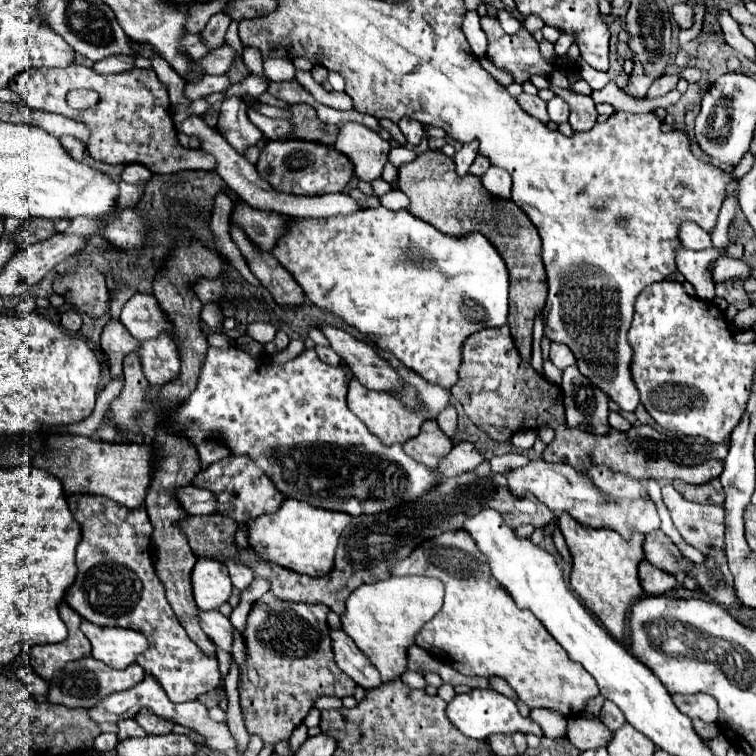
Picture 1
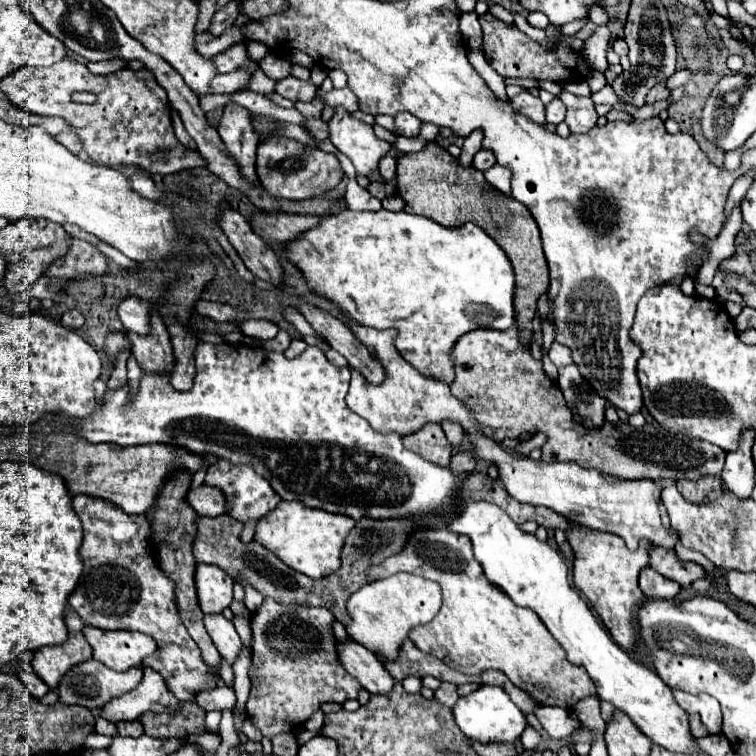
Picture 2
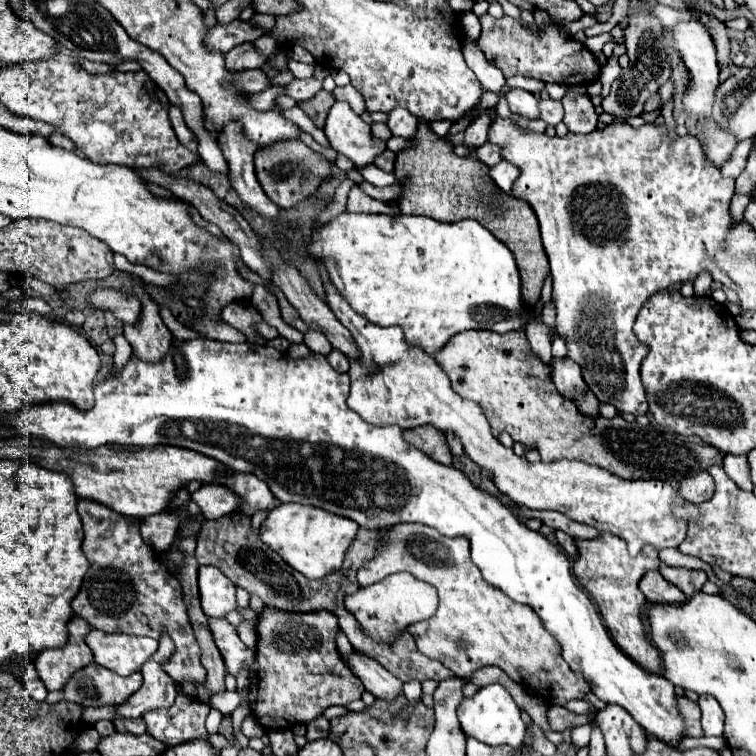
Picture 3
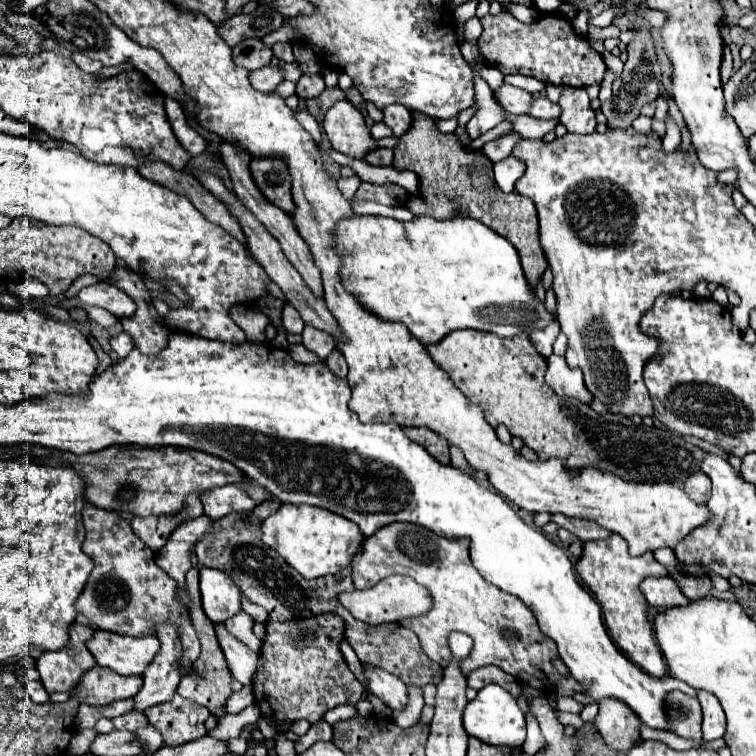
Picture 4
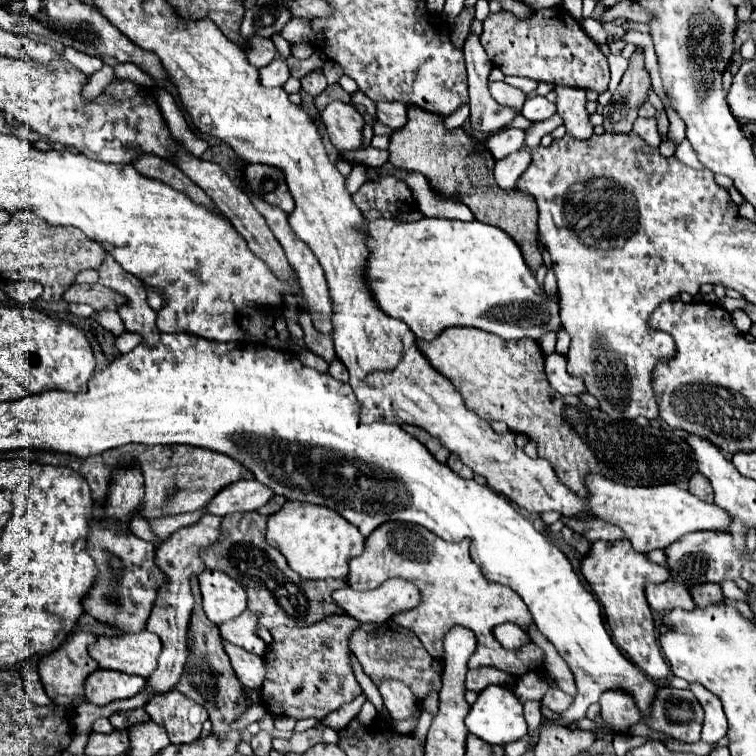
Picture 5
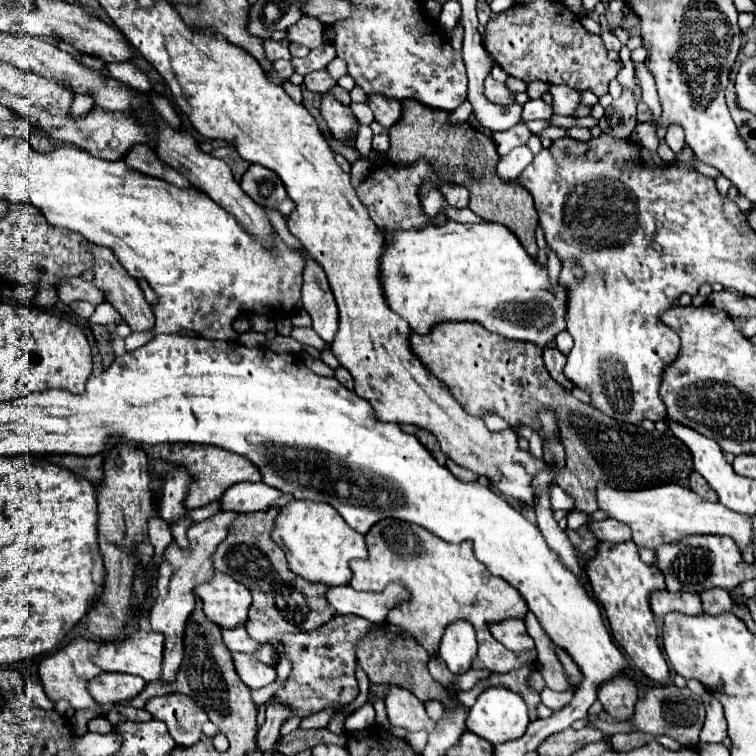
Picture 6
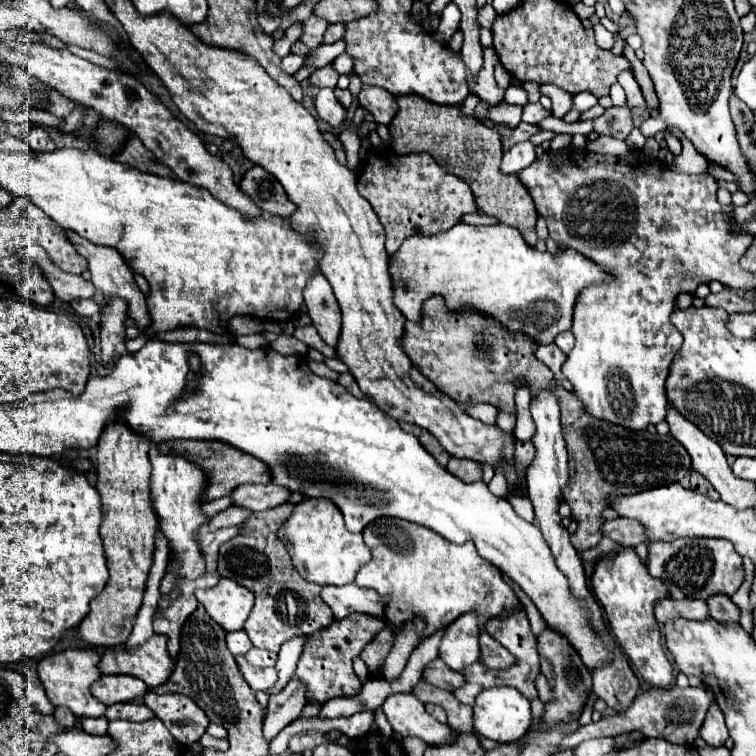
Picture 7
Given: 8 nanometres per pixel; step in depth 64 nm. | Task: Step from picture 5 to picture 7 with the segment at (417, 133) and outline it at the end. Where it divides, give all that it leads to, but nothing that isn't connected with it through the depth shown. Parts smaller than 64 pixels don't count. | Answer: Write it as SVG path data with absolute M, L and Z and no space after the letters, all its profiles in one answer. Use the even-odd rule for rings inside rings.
M418 94L398 96L396 98L398 112L390 122L390 134L394 136L392 148L396 154L410 152L428 152L432 154L440 166L452 174L464 178L478 202L482 214L498 218L502 224L514 226L522 232L528 244L536 244L536 218L538 212L534 202L526 190L526 186L518 180L516 174L504 174L500 170L502 160L502 144L496 128L486 126L474 114L464 116L460 106L442 106L436 102L428 102Z

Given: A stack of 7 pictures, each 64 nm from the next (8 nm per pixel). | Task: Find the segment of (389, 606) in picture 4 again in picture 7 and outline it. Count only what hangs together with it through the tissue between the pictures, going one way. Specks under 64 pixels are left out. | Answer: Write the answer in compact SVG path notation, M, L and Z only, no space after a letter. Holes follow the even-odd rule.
M354 582L346 586L322 586L320 596L332 608L336 620L342 620L352 612L382 616L386 606L386 602L382 602L374 590L360 588Z

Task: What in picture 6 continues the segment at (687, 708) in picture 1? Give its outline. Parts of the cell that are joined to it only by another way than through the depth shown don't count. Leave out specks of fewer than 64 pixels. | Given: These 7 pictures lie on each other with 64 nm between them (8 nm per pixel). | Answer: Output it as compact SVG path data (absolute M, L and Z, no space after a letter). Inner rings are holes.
M688 680L688 688L698 692L706 702L706 720L704 720L704 728L700 732L700 740L720 744L728 736L722 704L716 698L712 698L712 694L708 694L708 690L704 690L702 682L698 682L698 680Z

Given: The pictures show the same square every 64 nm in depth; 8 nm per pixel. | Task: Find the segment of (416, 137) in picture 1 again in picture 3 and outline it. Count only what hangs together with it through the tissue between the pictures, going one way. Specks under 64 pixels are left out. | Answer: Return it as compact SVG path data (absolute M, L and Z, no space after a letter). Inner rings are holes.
M394 108L392 112L388 112L388 128L392 130L392 136L402 136L402 138L412 138L416 134L416 124L418 118L414 118L414 114L406 112L404 108Z

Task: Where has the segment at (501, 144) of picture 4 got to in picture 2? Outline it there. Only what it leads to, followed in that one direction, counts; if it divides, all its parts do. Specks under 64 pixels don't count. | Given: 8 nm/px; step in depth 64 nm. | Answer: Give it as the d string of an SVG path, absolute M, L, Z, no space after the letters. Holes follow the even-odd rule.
M484 148L476 152L474 162L472 162L472 166L478 168L478 170L488 170L488 168L494 166L494 164L496 164L496 156L494 156L494 152L492 152L492 150L484 150Z

